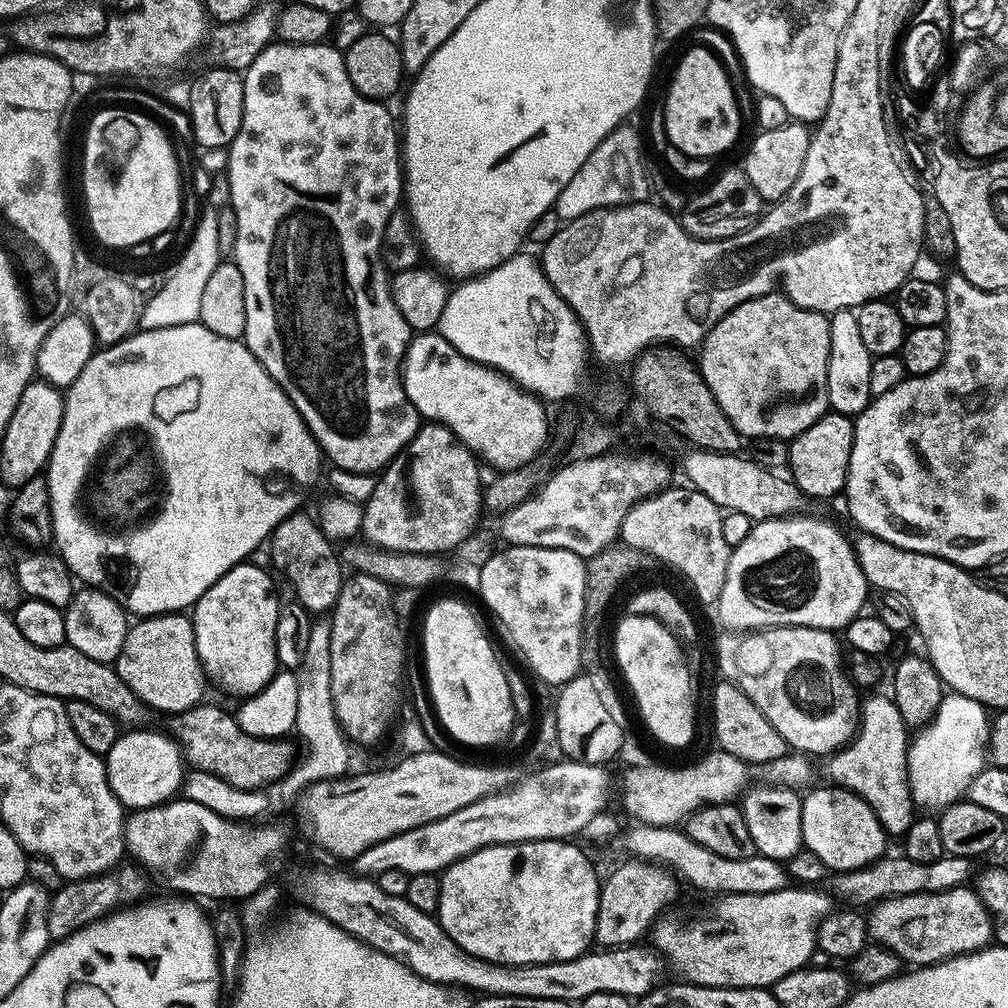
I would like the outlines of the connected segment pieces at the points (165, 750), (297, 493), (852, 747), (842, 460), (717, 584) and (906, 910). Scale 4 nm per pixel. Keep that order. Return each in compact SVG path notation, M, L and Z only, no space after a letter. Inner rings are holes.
M136 730L125 731L116 739L104 760L110 790L114 790L118 802L128 810L167 804L179 793L176 791L184 780L186 759L182 748L171 735L132 731Z
M197 322L197 323L195 323L195 324L183 324L183 325L182 325L182 326L170 326L170 327L169 327L169 328L146 328L146 329L143 329L143 330L137 330L137 331L135 331L135 332L133 332L133 333L132 333L132 335L130 335L130 336L128 336L128 337L127 337L127 338L126 338L126 339L125 339L125 340L123 340L123 341L122 341L122 342L118 342L118 343L117 343L117 344L110 344L110 345L107 345L107 346L104 346L104 347L101 347L101 348L100 348L100 349L99 349L99 350L97 350L97 351L95 351L95 352L93 352L93 354L92 354L92 357L91 357L91 358L90 358L90 362L86 362L86 366L85 366L85 367L84 367L84 369L83 369L83 370L82 370L82 374L78 374L78 378L77 378L77 379L76 379L76 381L74 381L74 382L73 382L73 383L72 383L72 385L71 385L71 386L70 386L70 387L68 387L68 388L67 388L67 389L66 389L66 395L65 395L65 397L64 397L64 413L63 413L63 414L62 414L62 426L61 426L61 427L60 427L60 429L59 429L59 430L58 430L58 438L57 438L57 439L56 439L56 441L55 441L55 442L54 442L54 450L53 450L53 451L52 451L52 453L51 453L51 454L50 454L50 458L49 458L49 459L48 459L48 466L47 466L47 469L46 469L46 475L47 475L47 478L48 478L48 489L49 489L49 490L50 490L50 525L51 525L51 524L52 524L52 540L53 540L53 542L54 542L54 543L56 543L56 547L54 547L54 548L55 548L55 551L56 551L56 552L57 552L57 553L58 553L58 555L59 555L59 556L60 556L60 557L61 557L61 559L63 559L63 560L64 560L64 562L65 562L65 566L66 566L66 567L67 567L67 568L68 568L68 569L69 569L69 571L70 571L70 572L71 572L71 574L72 574L72 576L73 576L73 577L75 577L75 579L76 579L76 580L77 580L77 581L80 581L80 582L81 582L81 580L85 580L85 582L84 582L84 584L85 584L85 585L88 585L88 586L98 586L98 588L99 588L99 591L101 591L101 592L103 592L103 593L104 593L104 594L105 594L105 595L107 595L107 596L108 596L108 597L109 597L109 598L111 598L111 599L114 599L114 600L116 600L116 601L117 601L117 603L119 603L119 604L120 604L120 605L121 605L121 607L122 607L122 608L123 608L123 609L124 609L124 611L126 611L126 612L127 612L127 613L128 613L128 614L131 614L131 615L132 615L132 616L133 616L133 617L136 617L136 618L143 618L143 617L146 617L146 616L162 616L162 615L164 615L164 613L165 613L165 612L180 612L180 611L181 611L181 610L188 610L188 609L191 609L191 608L192 608L192 607L193 607L193 605L195 605L195 603L196 603L196 601L197 601L197 600L199 600L199 599L200 599L200 596L201 596L201 595L202 595L202 594L206 594L206 590L210 590L210 586L214 586L214 582L218 582L218 578L222 578L222 577L223 577L223 576L224 576L224 575L225 575L225 574L227 574L227 573L228 573L228 572L229 572L229 571L230 571L230 569L232 569L232 567L233 567L233 566L235 566L235 565L236 565L236 564L239 564L239 563L241 563L241 562L244 562L244 561L247 561L247 560L248 560L248 559L249 559L249 557L251 557L251 556L248 556L248 555L250 555L250 554L251 554L251 552L252 552L252 551L254 551L254 550L255 550L255 548L256 548L256 547L258 547L258 546L259 546L259 544L260 544L260 543L262 543L262 542L263 542L263 540L264 540L264 543L265 543L265 541L267 541L267 540L268 540L268 539L269 539L269 537L271 537L271 535L272 535L272 531L273 531L273 530L274 530L274 529L275 529L275 528L276 528L276 527L278 527L278 526L279 526L279 524L281 524L281 523L282 523L282 521L283 521L283 520L285 520L285 518L286 518L286 517L288 517L288 516L291 516L291 515L292 515L292 513L293 513L293 512L295 512L295 511L297 511L297 509L299 509L299 508L300 508L300 507L301 507L301 505L300 505L300 503L302 503L302 502L303 502L303 500L304 500L304 499L306 499L306 498L307 498L307 496L308 496L308 491L310 491L310 490L311 490L311 488L312 488L312 487L314 487L314 486L315 486L315 484L316 484L316 479L318 479L318 478L319 478L319 476L320 476L320 460L321 460L321 461L322 461L322 453L321 453L321 451L320 451L320 444L319 444L319 442L318 442L318 441L317 441L317 440L315 440L315 439L314 439L314 437L312 437L312 431L311 431L311 430L310 430L310 429L308 429L308 427L307 427L307 426L306 426L306 422L305 422L305 421L304 421L304 419L303 419L303 418L302 418L302 414L298 414L298 410L297 410L297 409L296 409L296 407L295 407L295 406L294 406L294 402L290 402L290 398L289 398L289 397L288 397L288 396L287 396L287 395L286 395L286 393L284 393L284 391L283 391L283 390L281 390L281 388L280 388L280 387L279 387L279 386L278 386L278 382L274 382L274 378L270 378L270 374L269 374L269 373L268 373L268 371L266 371L266 369L265 369L265 368L264 368L264 367L262 367L262 366L261 366L261 365L260 365L260 363L259 363L259 362L258 362L258 358L254 358L254 354L253 354L253 353L252 353L252 351L251 351L251 350L250 350L250 349L248 349L248 346L247 346L247 344L245 344L245 343L243 343L243 342L241 342L241 341L240 341L240 340L231 340L231 339L230 339L230 338L222 338L222 334L214 334L214 330L206 330L206 326L205 326L205 325L204 325L204 324L202 324L202 323L199 323L199 322ZM111 440L112 440L112 442L113 442L113 444L114 444L114 445L112 445L112 446L111 446L111 448L110 448L110 452L109 452L109 454L108 454L108 456L109 456L109 458L108 458L108 459L106 459L106 462L107 462L107 465L109 465L109 466L112 466L112 467L114 467L114 468L115 468L115 469L116 469L116 470L119 470L119 471L120 471L120 472L124 472L124 474L128 474L128 473L134 473L134 478L133 478L133 479L132 479L132 489L130 489L130 490L129 490L129 491L125 491L125 492L114 492L114 491L109 491L109 490L108 490L108 489L107 489L107 488L106 488L106 487L105 487L105 486L99 486L99 488L84 488L84 483L86 483L86 482L87 482L87 480L88 480L88 475L90 475L90 474L91 474L91 472L92 472L92 467L94 467L94 466L95 466L95 464L96 464L96 455L98 455L98 454L99 454L99 452L100 452L100 451L102 451L102 450L103 450L103 448L104 448L104 444L108 444L108 443L110 443L110 442L111 442Z
M891 695L872 696L863 701L855 735L843 748L827 757L828 776L832 779L829 781L861 796L892 838L903 837L914 819L912 791L908 785L909 743L909 725L905 724Z
M834 411L825 412L814 426L793 436L788 445L788 466L792 483L800 487L805 497L836 496L845 491L848 483L850 450L854 442L853 417L843 416Z
M669 486L663 492L637 501L624 515L619 539L637 548L653 561L661 560L676 572L681 572L692 583L696 596L704 604L715 605L726 582L726 570L732 548L722 535L722 509L706 494L691 486Z
M961 886L945 892L895 896L881 900L867 917L869 937L900 956L912 966L939 964L954 956L967 956L989 947L994 940L994 917L980 895Z

